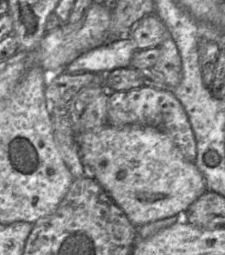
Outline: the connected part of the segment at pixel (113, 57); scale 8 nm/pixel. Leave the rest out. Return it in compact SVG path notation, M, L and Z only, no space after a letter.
M132 38L105 43L75 59L64 72L106 74L114 69L126 68L131 66L131 60L137 50Z

